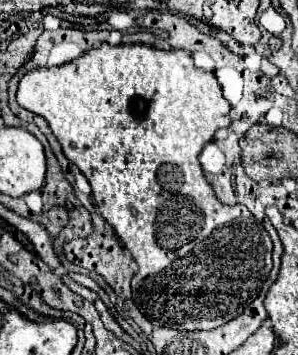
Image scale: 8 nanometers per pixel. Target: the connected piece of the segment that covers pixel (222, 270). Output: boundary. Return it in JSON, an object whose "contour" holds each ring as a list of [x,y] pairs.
{"contour":[[[102,43],[100,47],[94,47],[90,51],[86,51],[82,57],[66,63],[66,65],[60,65],[60,67],[46,67],[46,69],[34,69],[34,71],[28,71],[22,79],[20,79],[20,85],[18,85],[18,91],[16,91],[16,99],[18,99],[18,105],[44,117],[52,129],[52,133],[56,135],[56,139],[60,141],[62,145],[62,151],[64,155],[86,175],[86,179],[90,181],[92,185],[92,197],[96,201],[96,207],[100,211],[100,215],[112,225],[112,229],[116,231],[118,239],[122,241],[122,245],[132,253],[134,261],[138,263],[138,271],[132,279],[132,297],[134,297],[134,303],[136,307],[142,311],[142,315],[152,323],[152,325],[158,325],[158,327],[176,327],[180,331],[188,331],[184,327],[184,321],[178,321],[178,303],[180,301],[188,301],[188,299],[196,299],[196,283],[218,283],[220,277],[248,277],[248,279],[242,279],[242,287],[234,287],[236,289],[236,297],[232,299],[238,299],[242,303],[242,311],[258,297],[260,289],[262,289],[262,283],[268,279],[270,275],[270,269],[272,269],[272,239],[268,235],[268,231],[264,229],[262,223],[256,221],[256,217],[244,207],[244,205],[224,205],[216,199],[214,195],[214,189],[208,185],[208,181],[204,179],[204,173],[202,173],[202,167],[198,163],[198,155],[202,151],[202,147],[212,141],[214,133],[220,129],[220,127],[228,127],[230,125],[230,105],[228,101],[224,99],[222,95],[222,89],[214,77],[214,73],[208,73],[208,71],[202,71],[194,65],[194,59],[190,57],[190,53],[186,51],[160,51],[160,49],[152,49],[152,47],[146,47],[146,45],[108,45],[108,43]]]}

